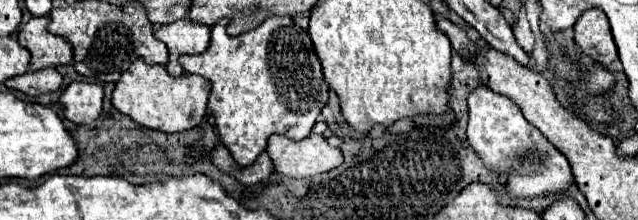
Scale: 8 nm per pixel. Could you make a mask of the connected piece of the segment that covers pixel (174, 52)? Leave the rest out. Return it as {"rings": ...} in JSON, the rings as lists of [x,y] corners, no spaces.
{"rings":[[[188,18],[158,26],[154,30],[154,36],[168,46],[170,60],[166,64],[166,70],[174,76],[180,76],[184,72],[178,64],[178,58],[182,54],[200,54],[210,44],[210,28],[204,24],[190,22]]]}

